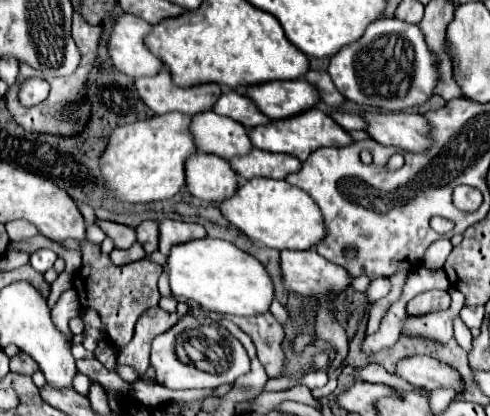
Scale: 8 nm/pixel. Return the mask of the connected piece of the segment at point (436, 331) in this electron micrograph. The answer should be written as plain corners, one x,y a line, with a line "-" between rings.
456,289
450,309
440,313
428,313
422,317
408,317
402,333
422,335
434,341
448,341
452,337
452,319
460,313
462,307
464,307
464,295

